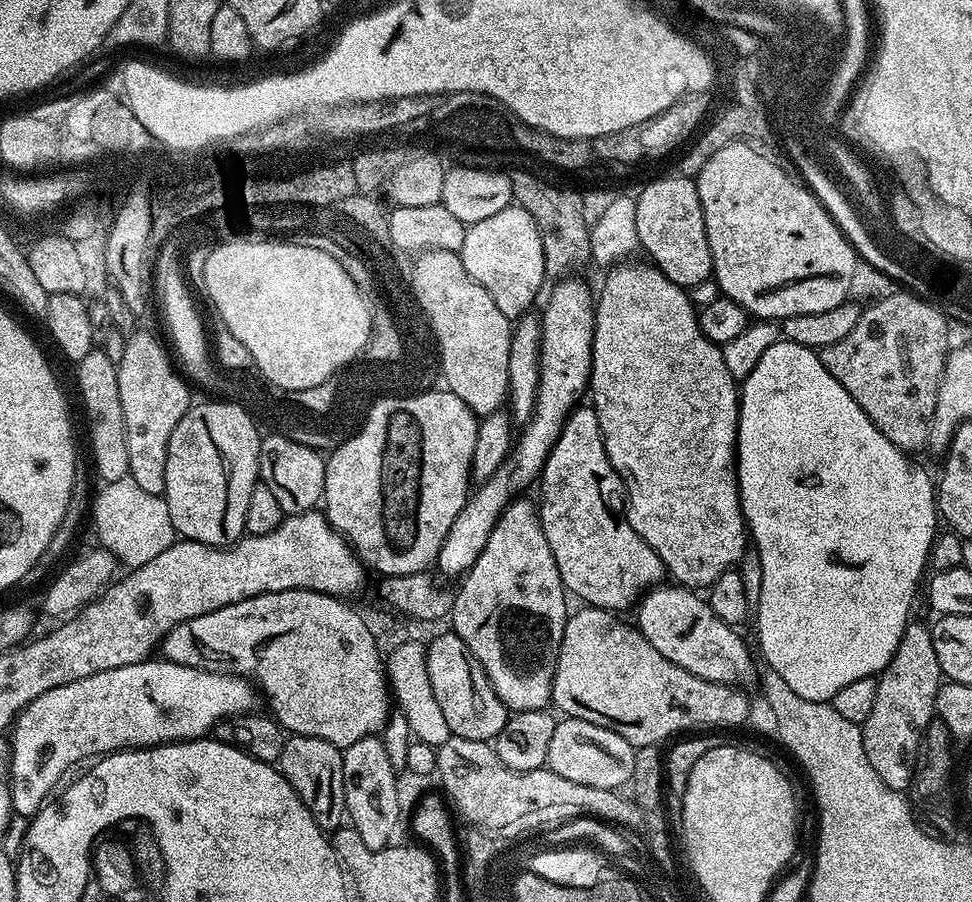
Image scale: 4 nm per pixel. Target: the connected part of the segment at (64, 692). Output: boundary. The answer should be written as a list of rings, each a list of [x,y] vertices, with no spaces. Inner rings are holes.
[[[149,658],[137,664],[131,664],[130,666],[118,666],[114,670],[102,670],[98,674],[90,674],[90,678],[78,678],[66,686],[54,686],[54,690],[46,690],[46,694],[38,694],[38,698],[34,698],[34,702],[26,705],[11,725],[10,733],[12,732],[12,736],[10,735],[8,774],[12,786],[12,811],[15,815],[27,816],[29,818],[38,815],[40,809],[44,807],[46,801],[51,797],[48,795],[51,794],[52,787],[71,770],[72,764],[86,759],[87,756],[96,758],[101,754],[107,754],[109,752],[123,752],[134,748],[153,748],[159,744],[176,744],[180,740],[199,740],[207,737],[211,728],[219,720],[224,720],[228,716],[237,716],[243,712],[253,711],[257,707],[256,696],[258,700],[257,691],[245,677],[228,676],[224,672],[207,672],[205,668],[182,666],[181,664],[175,664],[163,658]]]

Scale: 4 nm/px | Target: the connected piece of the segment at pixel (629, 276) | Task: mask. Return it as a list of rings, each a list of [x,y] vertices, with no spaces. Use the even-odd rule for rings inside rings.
[[[624,262],[619,266],[613,267],[612,272],[604,280],[604,289],[598,292],[598,299],[595,301],[596,309],[596,329],[594,330],[594,338],[592,339],[592,379],[590,381],[590,400],[591,407],[596,410],[596,417],[600,423],[600,429],[604,435],[604,445],[606,446],[606,454],[608,460],[614,466],[614,470],[619,474],[621,482],[624,484],[626,493],[626,511],[630,526],[637,532],[640,537],[649,544],[654,550],[654,554],[658,554],[658,558],[662,558],[664,567],[669,577],[673,576],[677,585],[693,590],[707,589],[716,579],[723,576],[724,573],[733,571],[739,565],[740,559],[744,557],[744,549],[746,547],[746,525],[744,516],[740,513],[740,487],[736,481],[736,431],[738,430],[738,414],[740,413],[740,397],[738,395],[738,381],[732,377],[730,370],[726,370],[726,358],[724,357],[724,349],[721,345],[715,344],[710,338],[706,338],[706,334],[702,334],[700,329],[700,321],[698,319],[697,305],[692,305],[692,300],[687,291],[677,286],[674,282],[670,282],[670,278],[666,278],[666,274],[662,274],[655,266],[647,266],[643,268],[640,264],[632,264],[633,262]]]

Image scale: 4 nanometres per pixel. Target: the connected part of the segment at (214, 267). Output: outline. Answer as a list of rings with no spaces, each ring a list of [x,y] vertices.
[[[240,241],[218,245],[206,259],[203,291],[212,292],[216,316],[250,350],[255,371],[260,371],[272,387],[299,394],[304,388],[330,381],[343,364],[351,365],[357,359],[372,314],[363,293],[334,257],[304,244],[286,243]]]

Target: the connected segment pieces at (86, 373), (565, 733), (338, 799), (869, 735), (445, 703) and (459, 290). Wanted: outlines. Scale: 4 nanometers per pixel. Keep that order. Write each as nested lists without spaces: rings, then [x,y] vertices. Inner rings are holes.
[[[93,350],[75,365],[76,384],[80,387],[80,396],[84,399],[84,412],[88,415],[88,440],[92,443],[94,472],[101,476],[101,481],[121,480],[128,475],[128,451],[126,450],[126,422],[122,418],[122,398],[118,398],[118,374],[114,362],[106,358],[102,350]]]
[[[563,717],[554,728],[546,766],[570,782],[599,789],[618,790],[632,779],[635,757],[635,748],[620,734],[582,719]]]
[[[289,735],[282,746],[282,758],[278,761],[280,772],[294,786],[298,798],[310,810],[314,822],[331,834],[346,820],[346,794],[342,778],[343,751],[322,738]]]
[[[909,623],[907,630],[902,634],[902,642],[898,642],[898,650],[894,650],[894,658],[890,658],[888,665],[880,673],[876,685],[878,695],[874,697],[874,706],[870,710],[870,718],[862,726],[866,758],[870,766],[878,773],[878,778],[886,782],[886,786],[895,792],[907,793],[913,787],[914,765],[917,763],[918,753],[925,743],[925,732],[928,724],[936,716],[936,699],[942,683],[942,673],[938,666],[938,654],[934,654],[934,638],[931,627],[926,623]]]
[[[448,632],[430,641],[426,647],[426,671],[430,673],[430,688],[434,690],[434,700],[441,707],[452,735],[471,740],[495,741],[502,726],[506,726],[510,709],[496,697],[492,683],[482,670],[478,658],[474,658],[470,646],[466,646],[466,642],[462,642],[455,632]]]
[[[430,250],[415,257],[417,280],[415,303],[432,317],[428,325],[438,353],[438,368],[444,371],[447,391],[452,392],[477,418],[503,409],[508,395],[510,342],[513,321],[494,303],[494,298],[462,266],[459,252]]]

